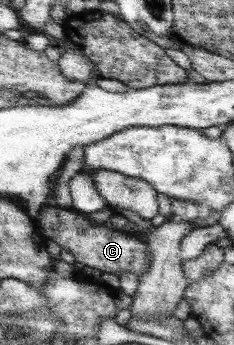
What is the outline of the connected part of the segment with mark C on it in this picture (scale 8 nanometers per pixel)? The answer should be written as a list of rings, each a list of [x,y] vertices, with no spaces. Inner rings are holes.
[[[45,204],[42,206],[38,222],[42,233],[49,236],[48,239],[58,243],[58,247],[68,249],[78,263],[88,267],[94,267],[104,273],[122,275],[122,273],[134,273],[142,275],[151,266],[144,243],[133,236],[129,236],[125,230],[119,231],[113,226],[104,223],[93,223],[88,216],[78,211],[70,213],[70,209]]]

